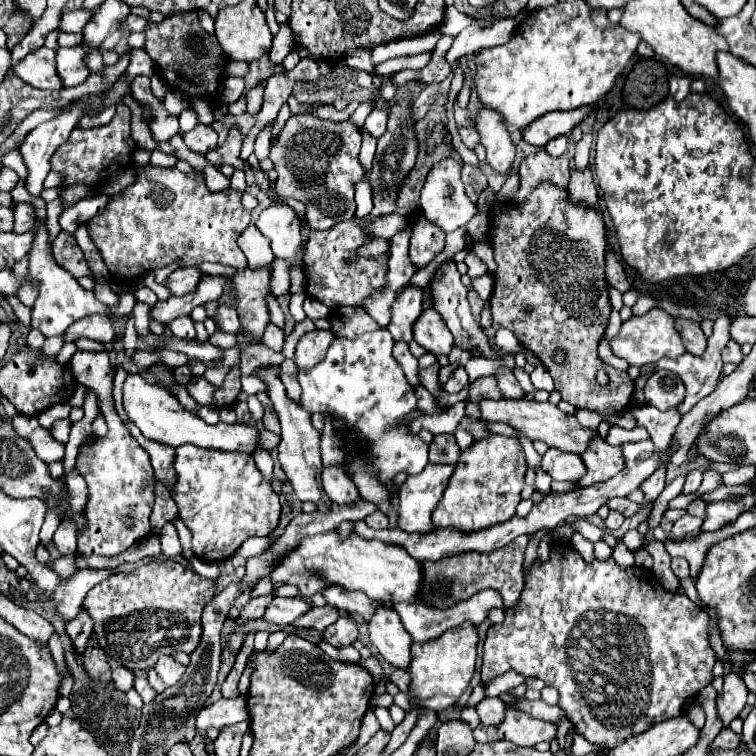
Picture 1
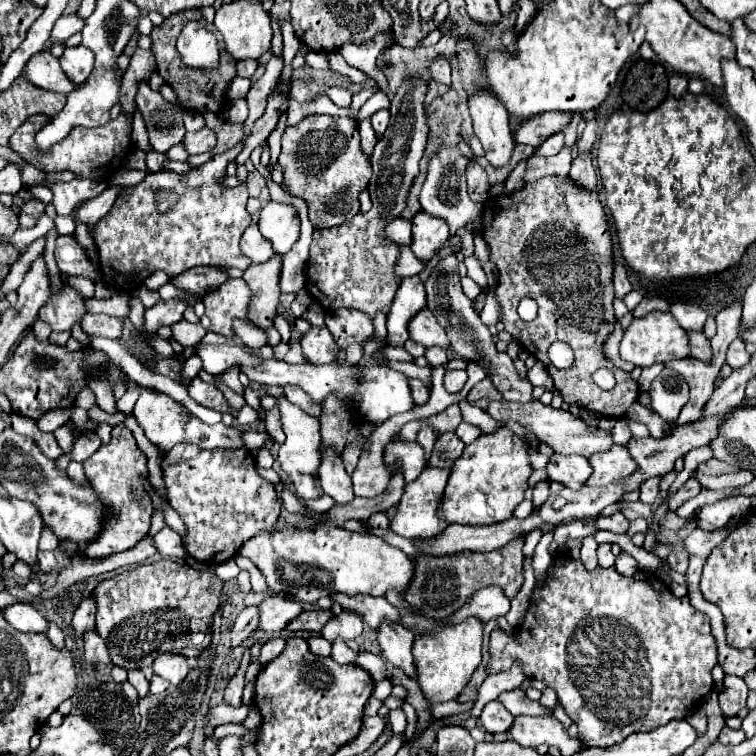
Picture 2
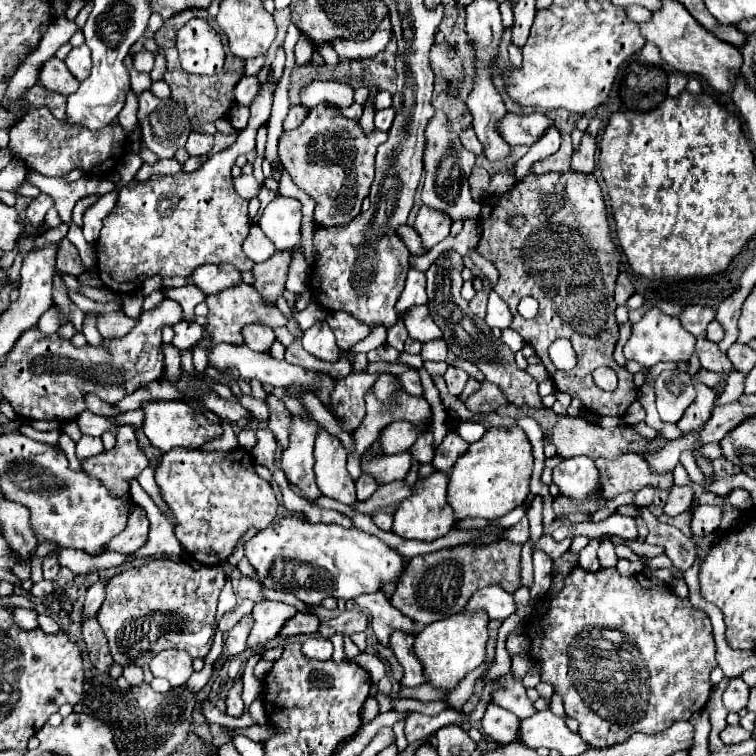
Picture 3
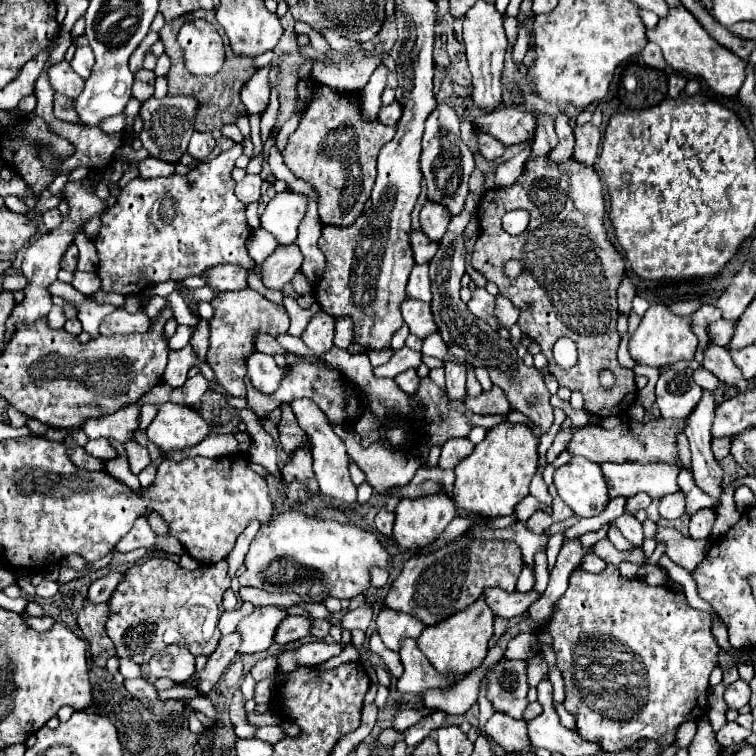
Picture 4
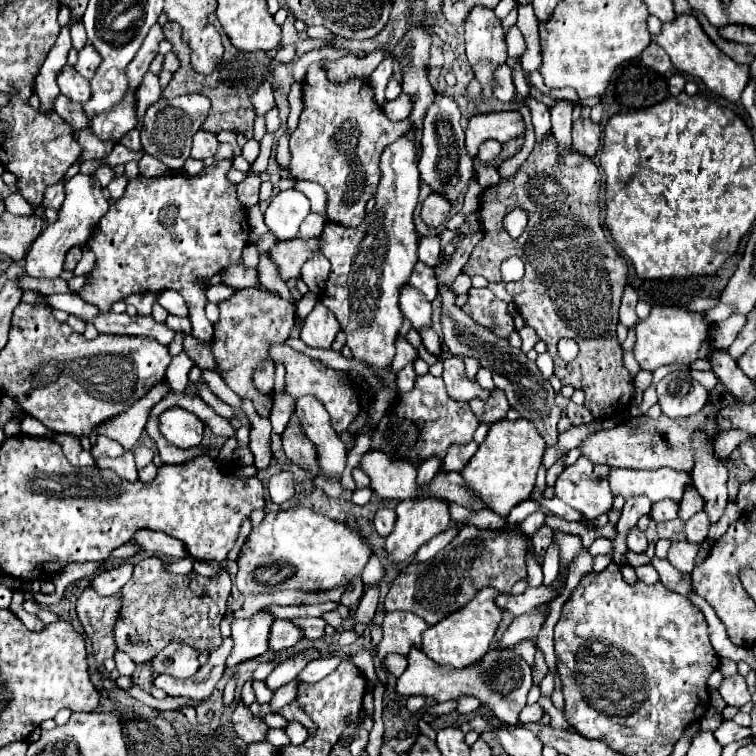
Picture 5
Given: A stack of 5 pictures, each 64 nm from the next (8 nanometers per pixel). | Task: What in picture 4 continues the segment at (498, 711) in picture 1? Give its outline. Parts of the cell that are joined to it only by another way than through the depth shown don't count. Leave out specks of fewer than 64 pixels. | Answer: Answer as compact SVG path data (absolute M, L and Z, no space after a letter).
M494 712L488 718L484 732L486 736L490 736L496 744L500 744L508 752L532 750L528 734L526 734L526 722L512 720L510 716L504 716L504 712Z

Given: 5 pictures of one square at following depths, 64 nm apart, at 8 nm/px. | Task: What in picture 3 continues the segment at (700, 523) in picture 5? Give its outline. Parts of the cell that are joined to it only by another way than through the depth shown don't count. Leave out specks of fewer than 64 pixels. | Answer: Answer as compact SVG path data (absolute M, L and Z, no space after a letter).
M698 506L692 514L692 532L704 536L708 532L716 532L722 522L722 508L720 506Z

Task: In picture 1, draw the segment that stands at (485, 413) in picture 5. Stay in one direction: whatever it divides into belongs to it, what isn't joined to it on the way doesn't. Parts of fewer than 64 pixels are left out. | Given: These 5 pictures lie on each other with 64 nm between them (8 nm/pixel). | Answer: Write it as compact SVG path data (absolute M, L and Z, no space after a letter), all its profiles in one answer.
M482 376L470 384L470 402L480 402L482 398L500 400L502 392L492 376Z

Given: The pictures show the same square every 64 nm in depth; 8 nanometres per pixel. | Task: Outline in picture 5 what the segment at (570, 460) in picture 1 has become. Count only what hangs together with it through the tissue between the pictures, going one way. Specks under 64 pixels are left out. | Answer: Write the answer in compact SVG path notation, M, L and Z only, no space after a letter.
M580 456L558 476L554 486L556 496L574 510L582 512L584 518L594 520L612 508L612 492L606 474L608 466L592 464L588 458Z

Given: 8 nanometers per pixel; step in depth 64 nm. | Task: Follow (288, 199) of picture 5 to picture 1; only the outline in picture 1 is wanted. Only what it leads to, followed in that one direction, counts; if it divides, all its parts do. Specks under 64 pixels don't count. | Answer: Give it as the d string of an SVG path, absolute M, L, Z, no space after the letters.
M268 206L260 214L256 226L270 240L274 256L288 262L290 294L306 292L302 272L302 234L294 210L290 206Z

